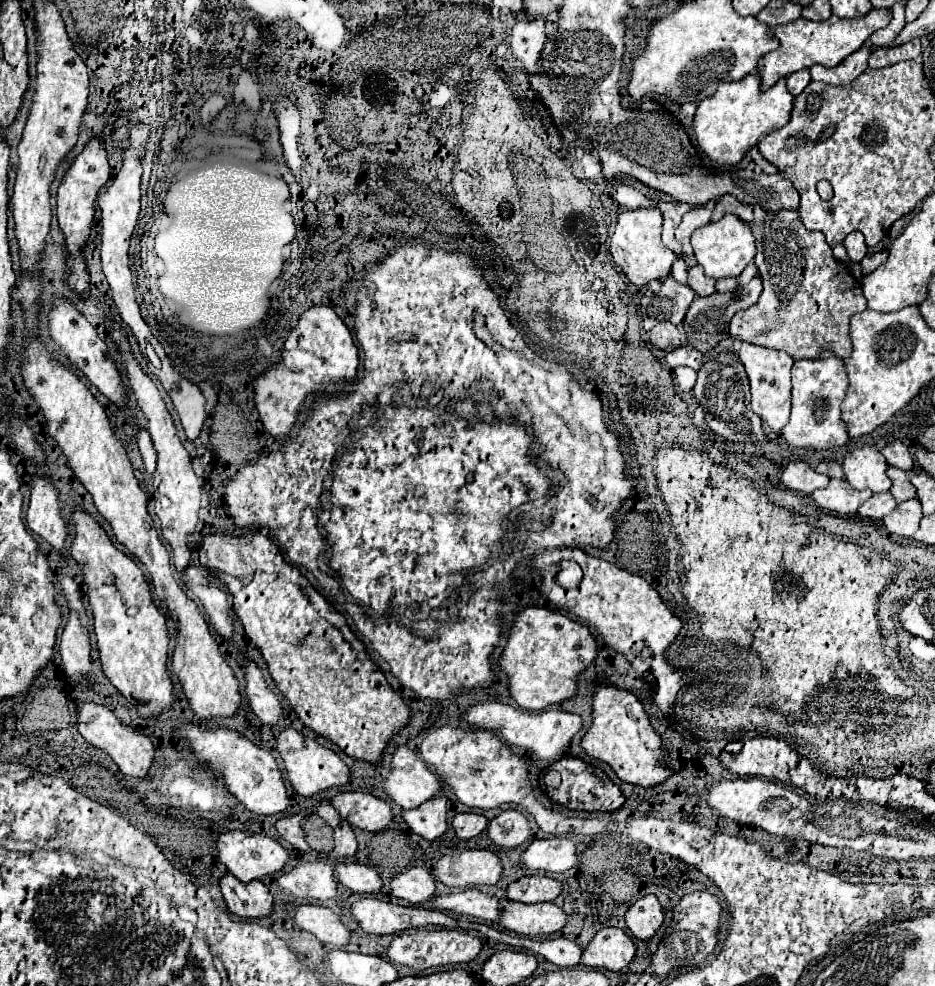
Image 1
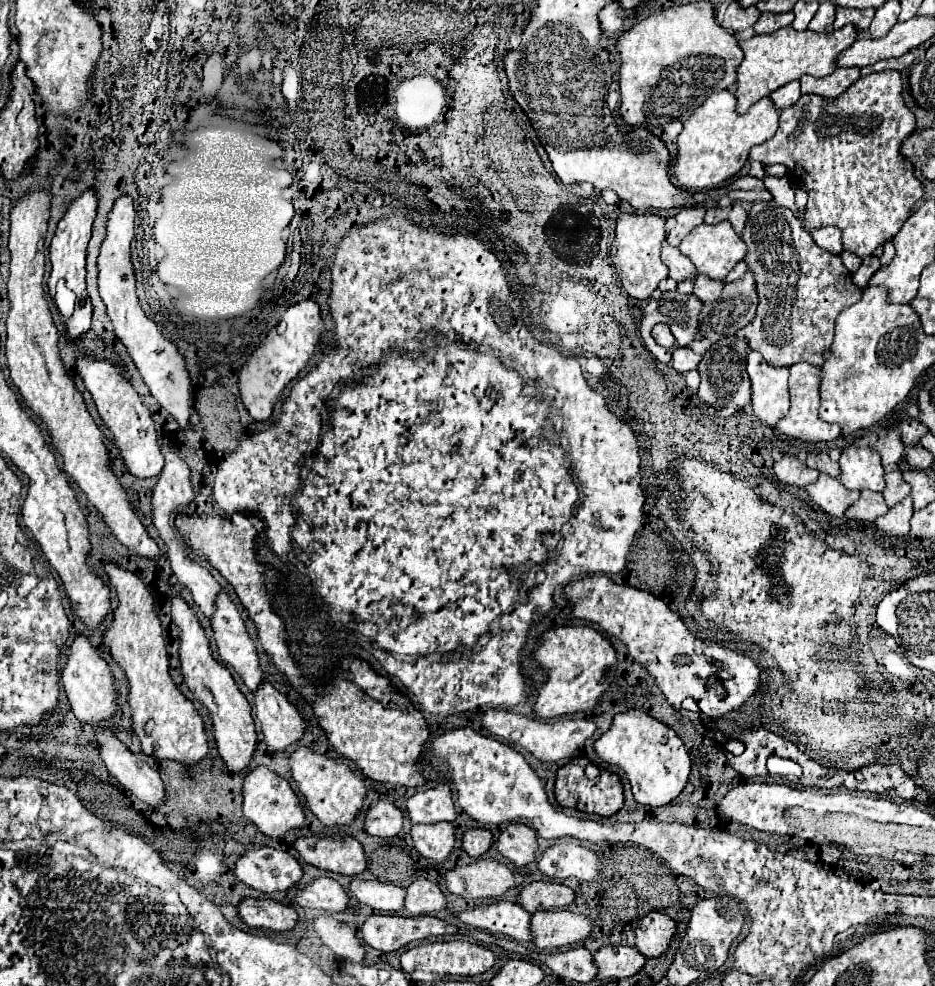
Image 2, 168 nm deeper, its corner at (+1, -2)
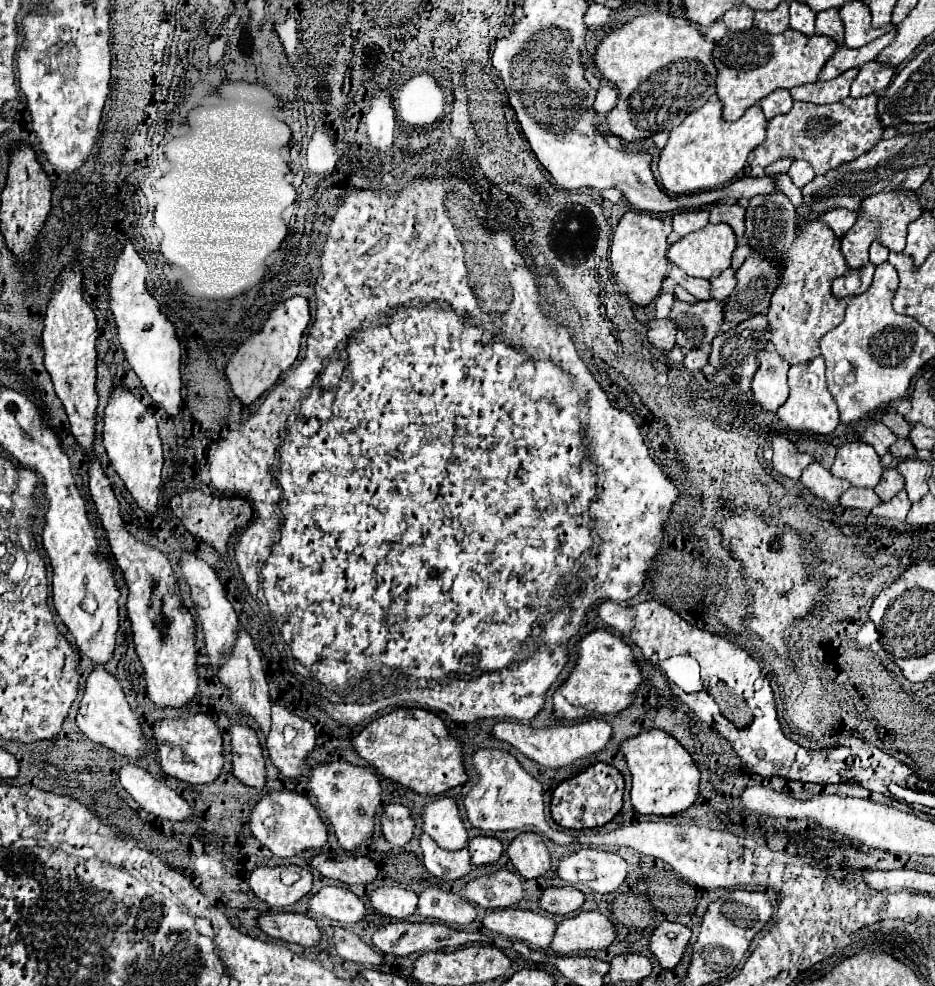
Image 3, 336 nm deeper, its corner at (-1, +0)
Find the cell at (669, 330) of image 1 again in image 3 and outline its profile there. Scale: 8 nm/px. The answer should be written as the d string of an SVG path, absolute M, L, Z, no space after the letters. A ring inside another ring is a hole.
M652 320L648 324L648 340L660 350L672 350L676 338L676 326L672 320Z

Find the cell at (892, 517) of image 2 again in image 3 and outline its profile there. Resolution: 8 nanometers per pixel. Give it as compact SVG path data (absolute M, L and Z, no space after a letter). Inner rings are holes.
M898 492L890 502L882 502L880 506L872 508L872 514L878 516L878 518L890 518L890 520L898 520L898 522L904 522L906 520L906 514L910 512L912 508L912 502L908 500L906 492Z

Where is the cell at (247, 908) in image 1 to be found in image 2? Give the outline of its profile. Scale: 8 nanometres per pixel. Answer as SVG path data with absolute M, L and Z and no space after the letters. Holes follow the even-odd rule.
M242 900L238 906L240 918L254 928L266 928L272 932L288 932L296 928L298 914L290 906L282 906L274 900Z

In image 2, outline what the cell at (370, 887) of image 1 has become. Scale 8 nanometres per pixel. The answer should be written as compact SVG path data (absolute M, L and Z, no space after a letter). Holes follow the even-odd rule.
M354 880L350 892L360 904L366 904L374 910L382 912L398 912L404 908L406 890L394 884L378 882L378 880Z

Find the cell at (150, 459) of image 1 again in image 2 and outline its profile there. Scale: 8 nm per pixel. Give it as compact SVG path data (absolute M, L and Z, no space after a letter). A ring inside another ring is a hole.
M84 356L78 358L78 372L80 372L88 392L92 394L92 400L96 404L96 410L98 410L102 422L106 424L106 428L112 434L110 442L120 450L126 470L136 478L158 476L164 466L158 434L156 434L156 428L154 428L154 422L150 416L150 410L142 404L138 392L132 388L132 384L126 378L122 378L118 368L112 366L110 362L98 362L98 360L84 358Z

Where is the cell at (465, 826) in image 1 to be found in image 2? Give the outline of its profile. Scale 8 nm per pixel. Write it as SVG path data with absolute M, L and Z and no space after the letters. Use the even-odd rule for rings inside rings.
M472 828L472 830L468 830L464 834L462 846L468 852L468 856L480 858L492 846L492 834L488 830L484 830L484 828Z

